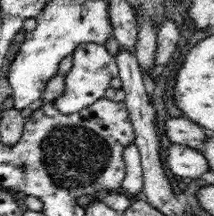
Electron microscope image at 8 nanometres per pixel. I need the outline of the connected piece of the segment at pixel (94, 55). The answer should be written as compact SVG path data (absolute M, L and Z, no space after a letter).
M81 43L73 51L73 66L62 76L63 90L61 96L54 100L54 107L66 115L86 110L98 99L106 95L110 81L119 76L115 54L110 53L105 44Z

